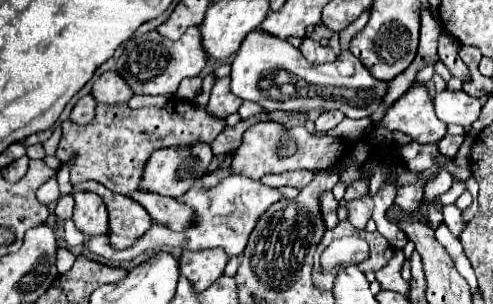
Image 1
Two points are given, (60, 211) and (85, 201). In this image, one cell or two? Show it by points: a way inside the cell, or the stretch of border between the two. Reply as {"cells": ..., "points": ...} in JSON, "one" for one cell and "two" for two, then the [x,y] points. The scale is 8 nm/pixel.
{"cells":"two","points":[[72,219],[75,204],[73,195]]}

